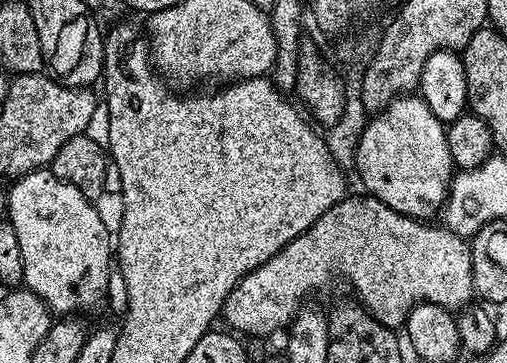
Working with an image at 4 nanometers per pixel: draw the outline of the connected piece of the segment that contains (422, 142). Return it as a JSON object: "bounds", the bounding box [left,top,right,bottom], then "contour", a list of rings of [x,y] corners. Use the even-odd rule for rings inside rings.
{"bounds":[353,95,456,219],"contour":[[[418,95],[398,97],[389,107],[367,120],[356,147],[353,168],[369,196],[380,199],[380,203],[392,207],[392,211],[415,219],[430,219],[433,213],[435,216],[441,210],[450,194],[450,182],[456,172],[452,155],[448,155],[446,125],[428,111],[428,103],[424,103]]]}

